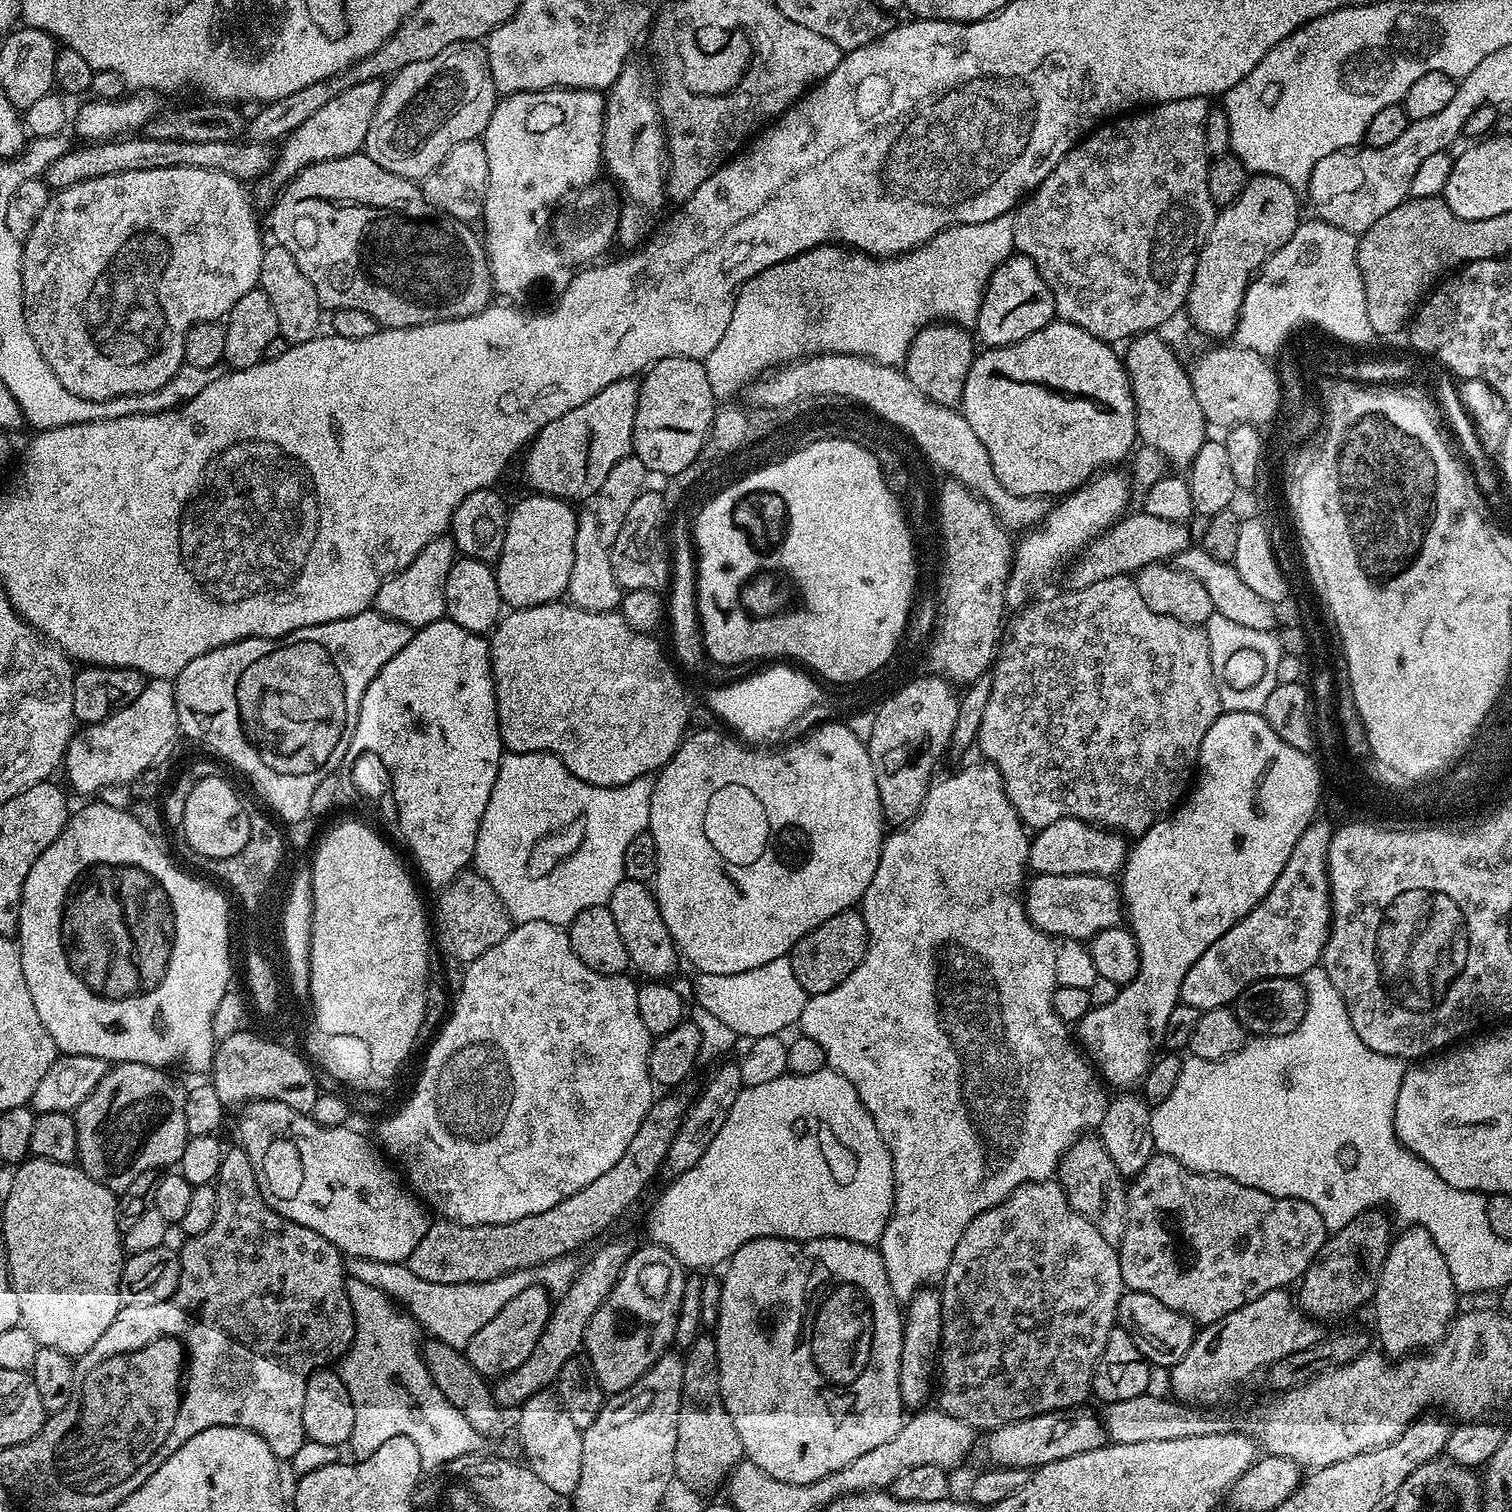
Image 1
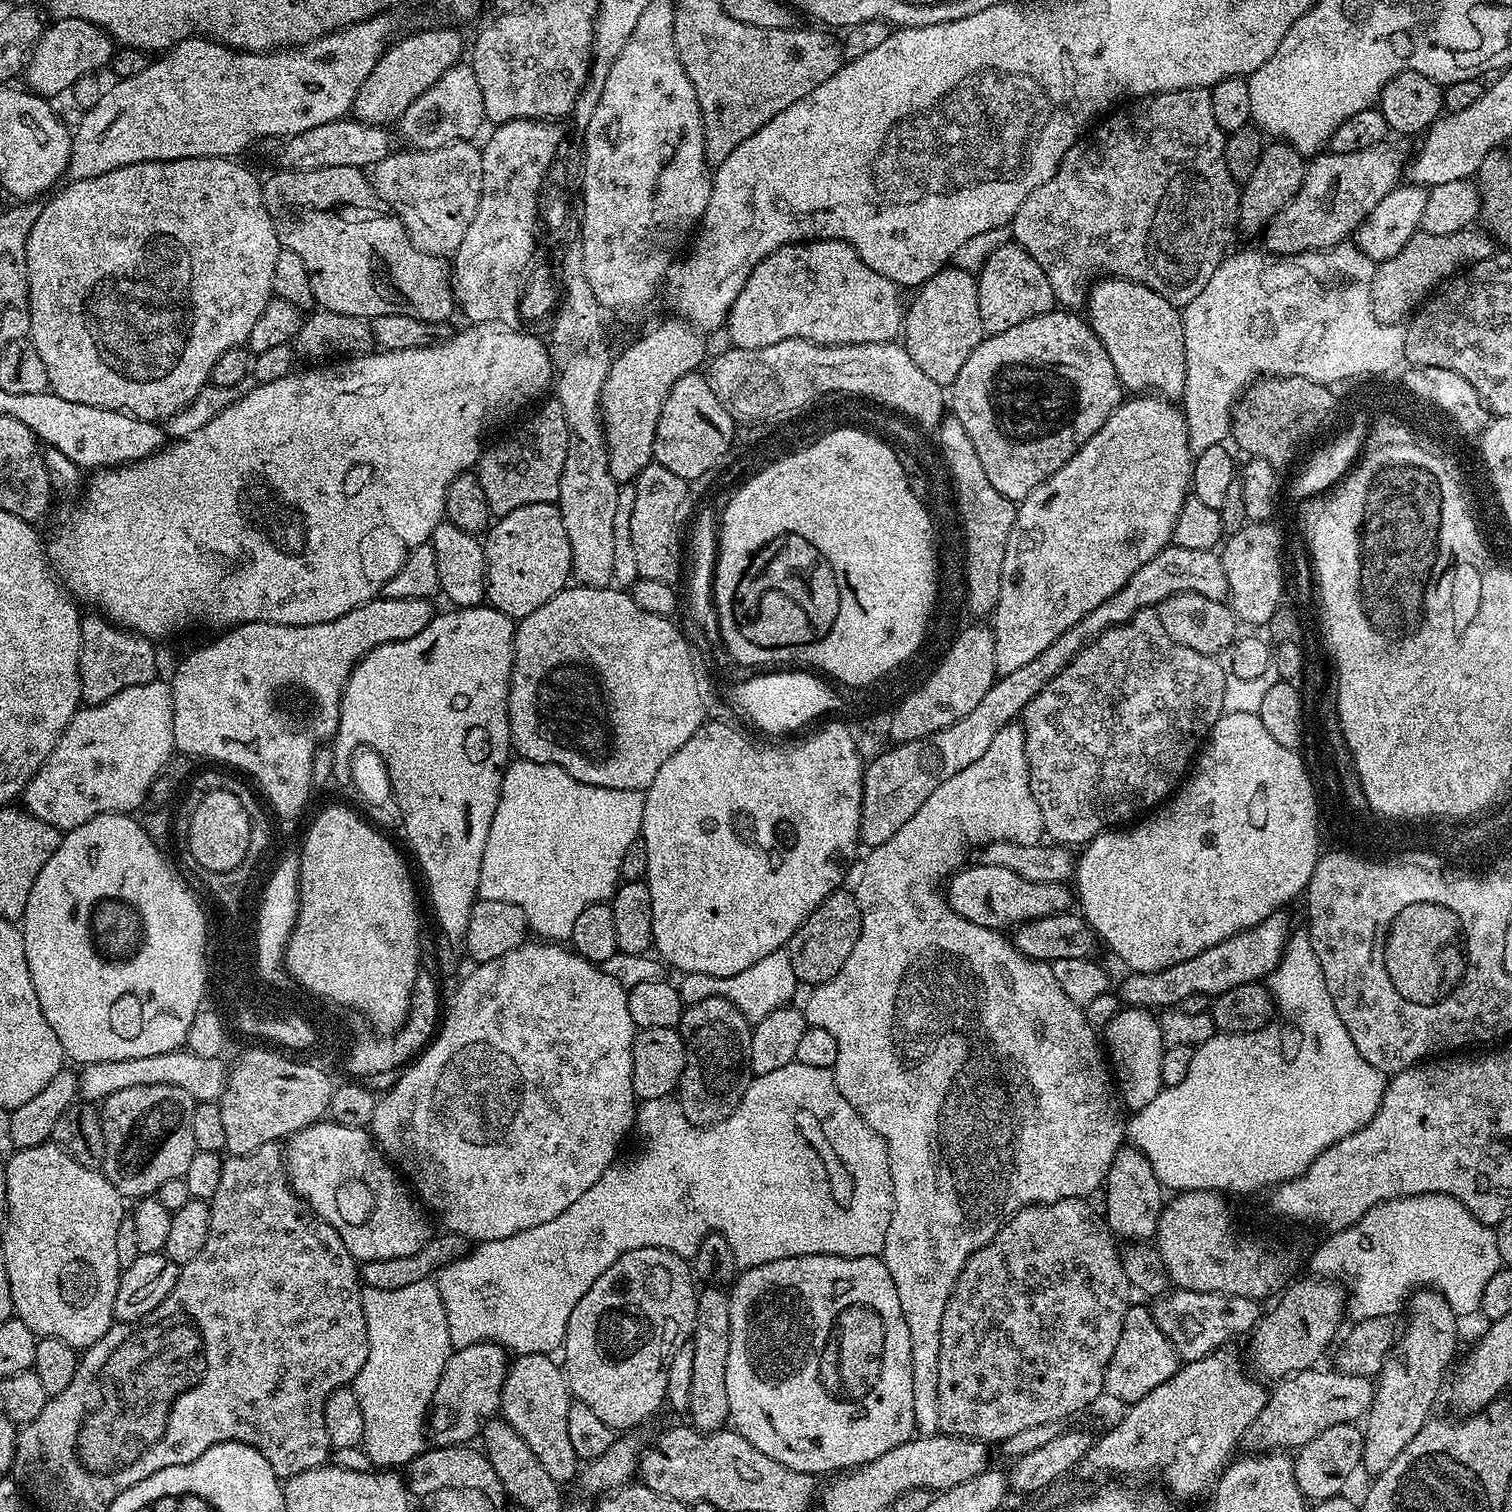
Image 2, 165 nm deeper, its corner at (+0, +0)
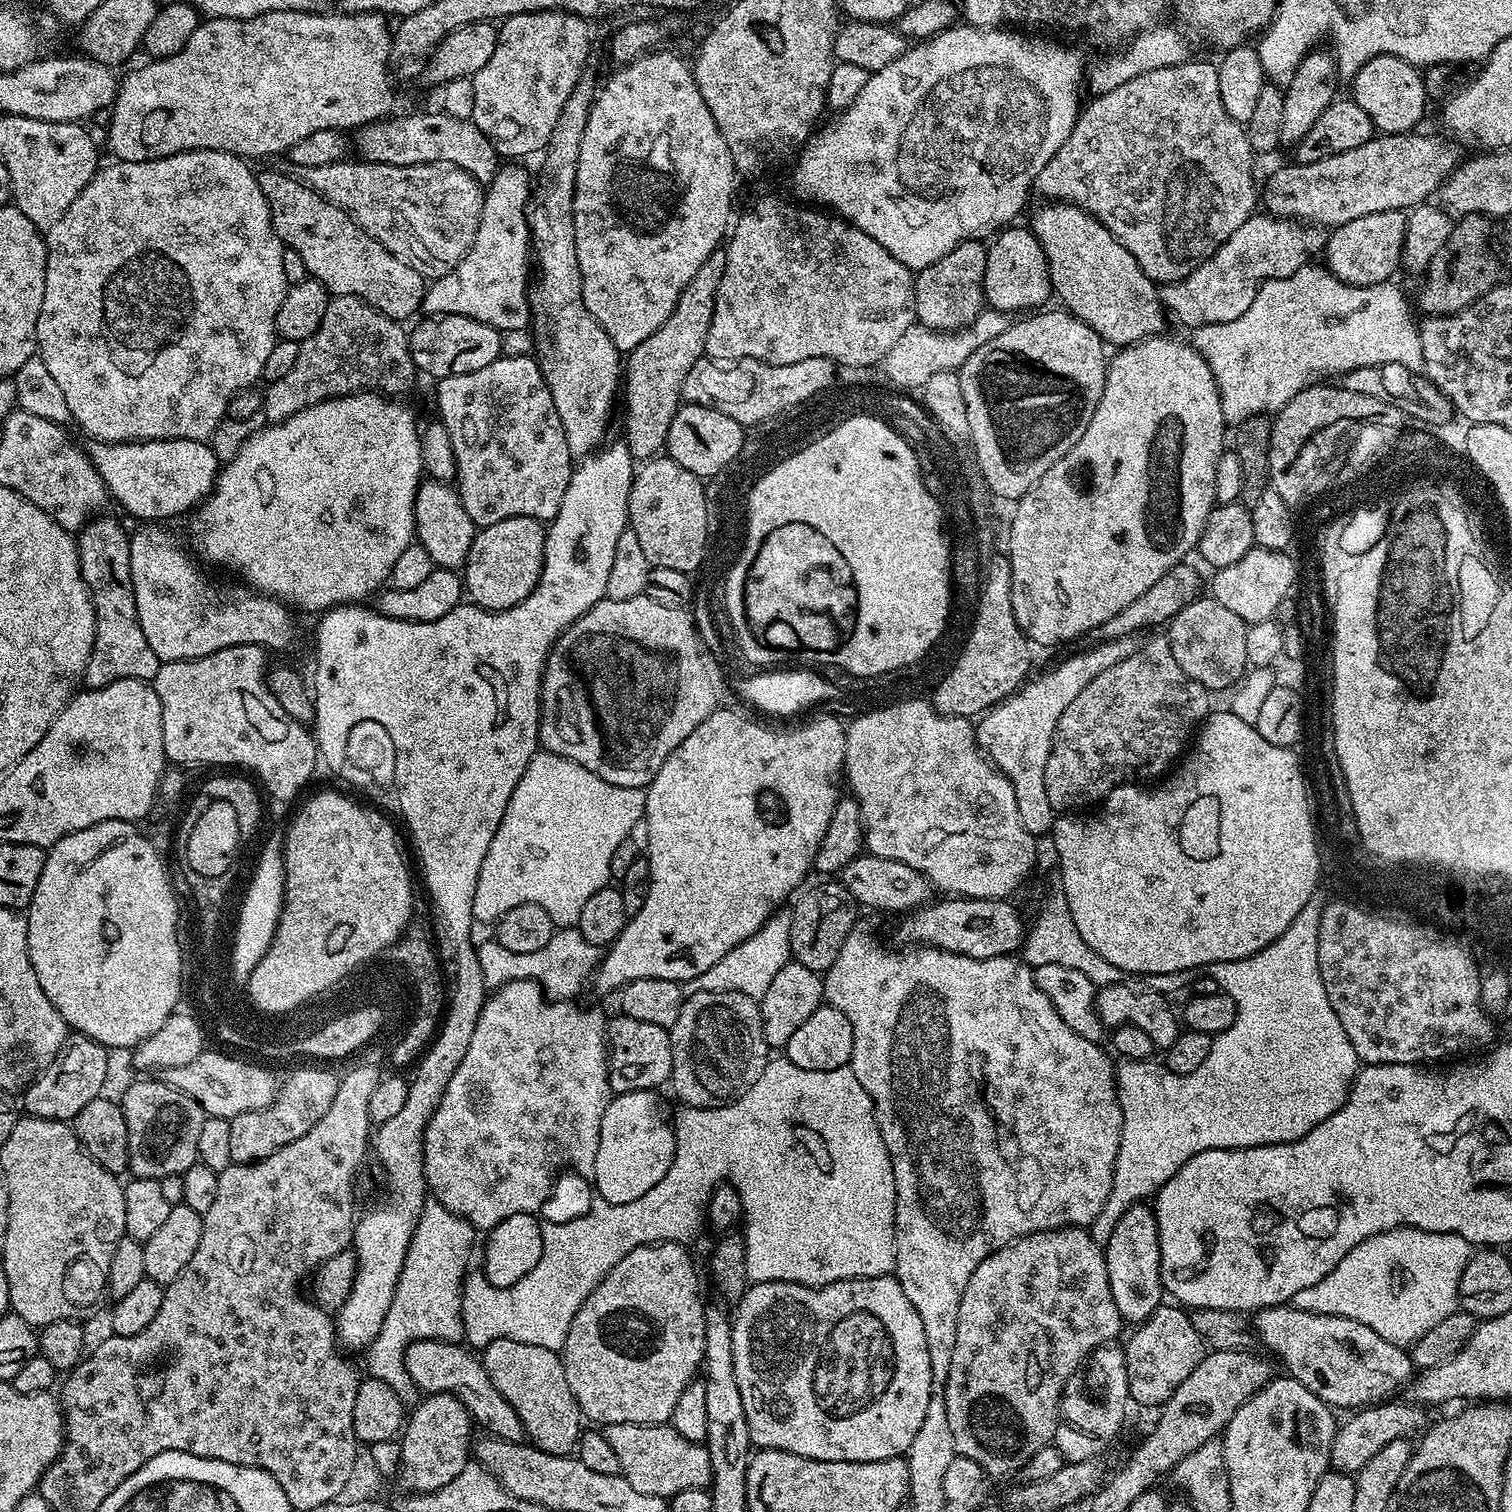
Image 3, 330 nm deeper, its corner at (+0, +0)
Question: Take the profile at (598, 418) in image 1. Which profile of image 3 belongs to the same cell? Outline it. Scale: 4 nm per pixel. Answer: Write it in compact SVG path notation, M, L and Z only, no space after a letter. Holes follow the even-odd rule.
M717 250L698 266L694 278L680 291L678 302L670 318L646 342L627 353L626 367L622 372L622 390L626 394L626 443L633 461L652 459L667 443L670 422L682 403L682 381L690 366L705 355L706 334L714 318L714 302L722 270L726 270L728 253Z

